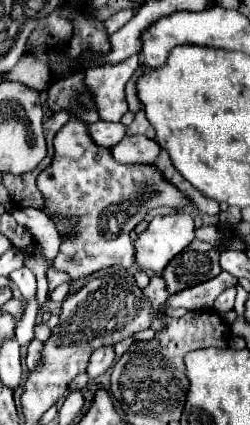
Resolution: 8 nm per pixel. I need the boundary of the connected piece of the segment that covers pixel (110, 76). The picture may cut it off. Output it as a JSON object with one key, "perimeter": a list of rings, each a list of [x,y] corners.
{"perimeter":[[[133,55],[117,65],[85,69],[85,83],[95,97],[97,111],[103,121],[121,121],[121,117],[127,113],[127,101],[123,101],[125,85],[137,67],[139,57]]]}

